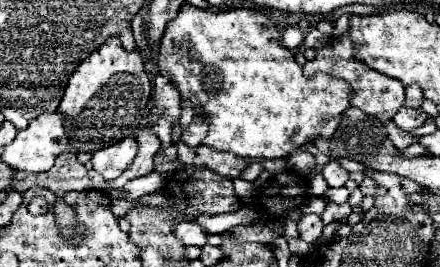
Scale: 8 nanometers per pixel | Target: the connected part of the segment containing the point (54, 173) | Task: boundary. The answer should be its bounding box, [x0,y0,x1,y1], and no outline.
[27,153,91,197]

